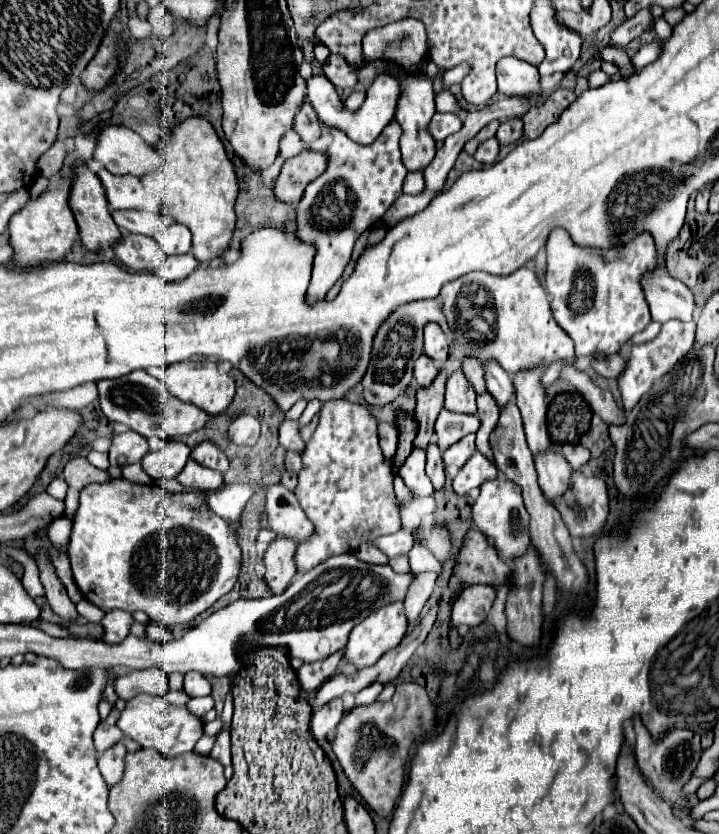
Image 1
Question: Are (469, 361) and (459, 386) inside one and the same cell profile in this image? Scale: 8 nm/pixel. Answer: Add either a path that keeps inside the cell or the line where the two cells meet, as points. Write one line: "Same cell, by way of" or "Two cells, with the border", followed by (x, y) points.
Two cells, with the border (461, 369), (461, 371), (464, 372), (464, 374), (467, 376), (467, 379), (470, 381), (470, 384), (472, 384), (472, 386), (476, 389), (477, 394)

